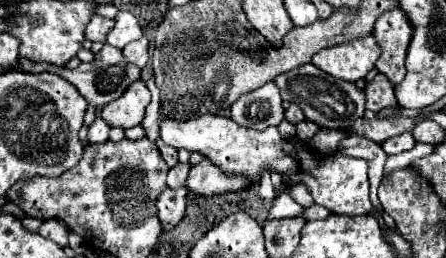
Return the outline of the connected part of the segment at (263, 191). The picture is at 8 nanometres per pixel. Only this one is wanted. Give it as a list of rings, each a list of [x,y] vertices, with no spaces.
[[[264,170],[264,173],[262,173],[262,177],[258,186],[258,194],[262,199],[271,201],[276,197],[270,179],[270,172],[268,170]]]

